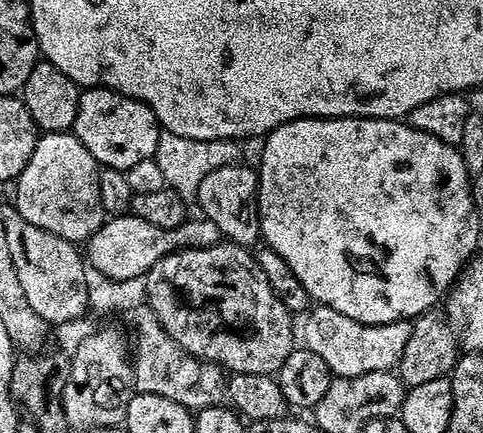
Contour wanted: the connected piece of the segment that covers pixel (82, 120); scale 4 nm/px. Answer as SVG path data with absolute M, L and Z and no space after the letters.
M88 87L79 96L79 108L73 133L89 149L96 164L128 171L137 161L154 156L161 128L146 105L139 99L111 91L107 87Z

